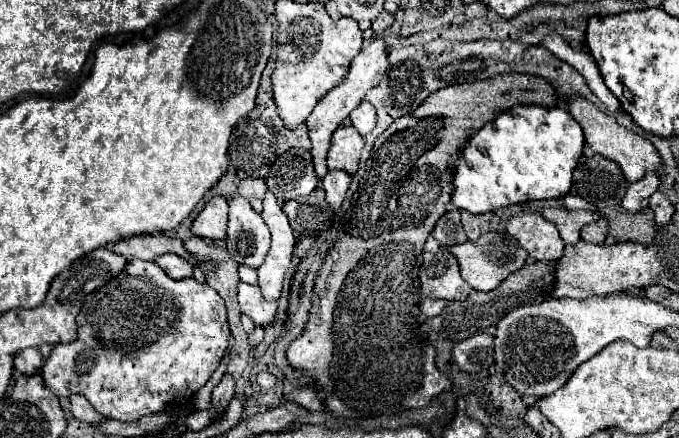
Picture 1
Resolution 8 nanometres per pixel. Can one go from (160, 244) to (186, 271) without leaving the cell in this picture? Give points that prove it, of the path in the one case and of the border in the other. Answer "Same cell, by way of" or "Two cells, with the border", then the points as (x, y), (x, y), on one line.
Two cells, with the border (155, 261), (159, 256), (164, 256), (165, 254), (176, 254), (181, 258), (187, 259), (189, 262), (191, 262), (191, 264), (194, 264), (194, 267)

